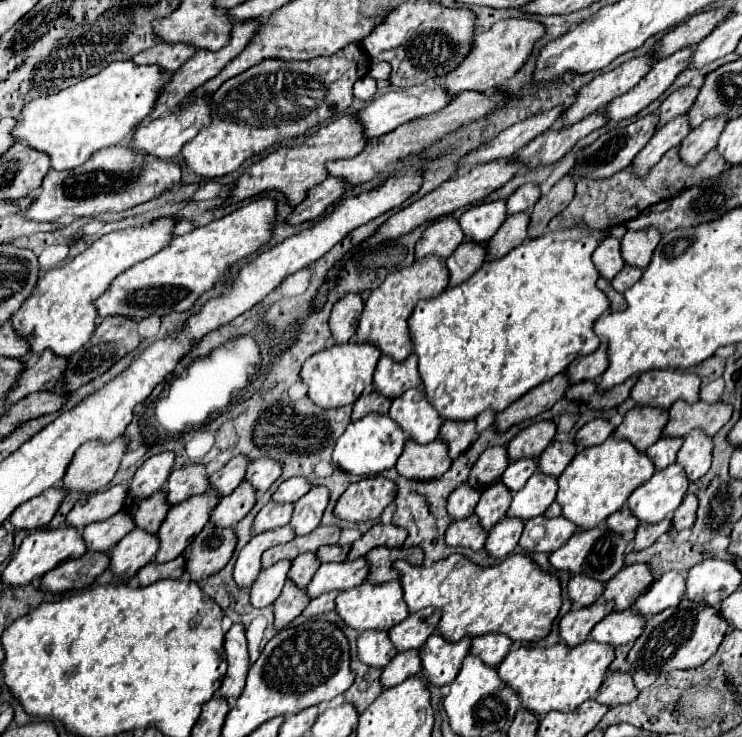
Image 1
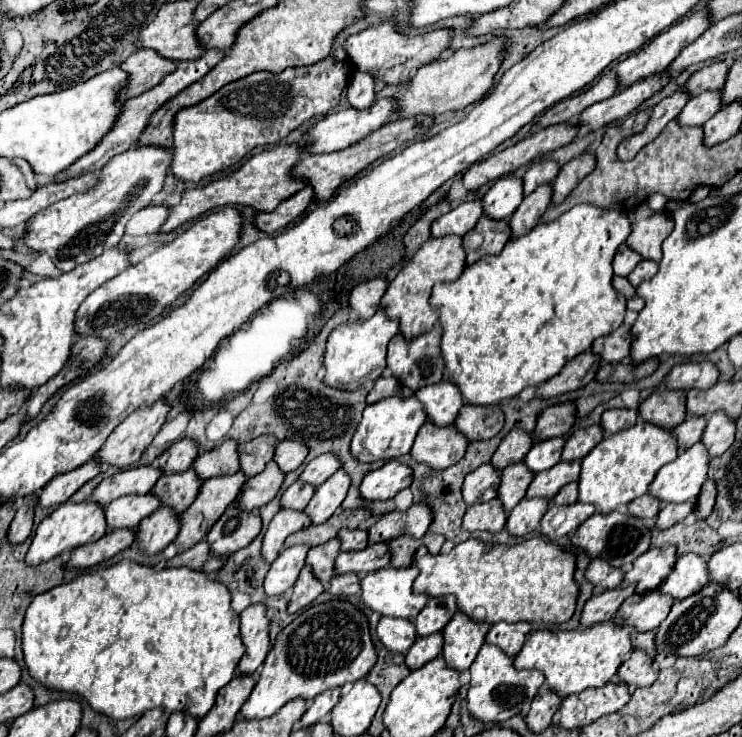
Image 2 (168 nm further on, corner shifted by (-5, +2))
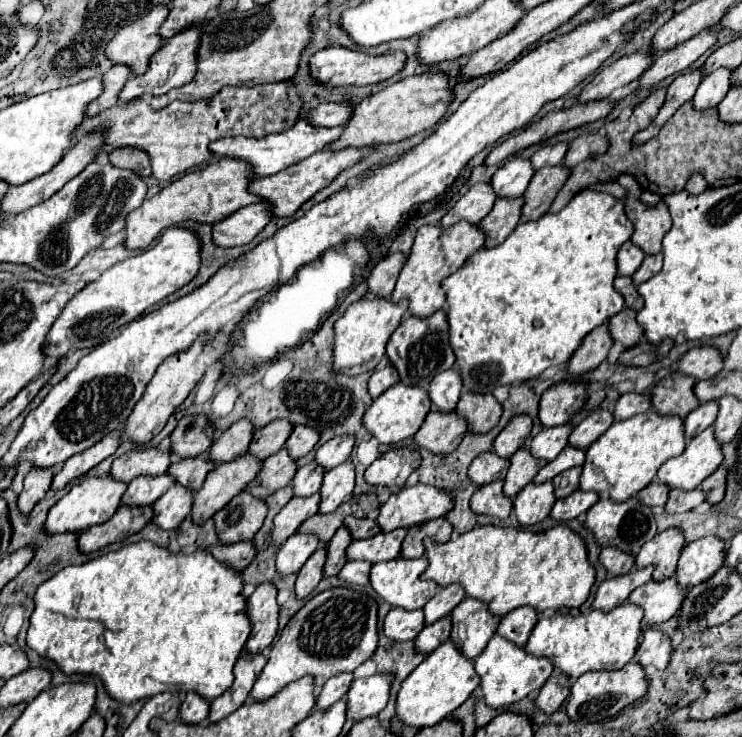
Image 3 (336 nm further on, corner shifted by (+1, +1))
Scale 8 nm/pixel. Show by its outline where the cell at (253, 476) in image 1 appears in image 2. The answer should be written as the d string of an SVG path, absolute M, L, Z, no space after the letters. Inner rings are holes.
M282 440L276 446L274 460L276 460L276 464L280 466L282 472L292 472L292 470L296 470L304 462L306 454L308 454L306 444L296 442L296 440Z

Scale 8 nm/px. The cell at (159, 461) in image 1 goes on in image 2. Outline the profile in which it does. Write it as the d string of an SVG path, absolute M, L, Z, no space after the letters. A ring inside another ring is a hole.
M182 438L162 452L162 456L158 458L158 468L164 472L184 472L192 468L198 454L200 454L200 448L196 440Z

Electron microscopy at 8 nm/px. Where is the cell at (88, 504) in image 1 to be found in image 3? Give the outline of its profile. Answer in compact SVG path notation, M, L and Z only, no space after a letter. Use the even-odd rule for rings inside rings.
M132 449L122 457L114 459L110 475L114 481L130 483L136 477L158 477L164 475L170 465L170 451L158 449Z

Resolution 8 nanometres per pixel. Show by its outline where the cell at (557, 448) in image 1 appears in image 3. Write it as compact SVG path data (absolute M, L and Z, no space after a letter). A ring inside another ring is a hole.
M594 411L590 417L586 417L582 423L578 423L572 433L570 433L570 439L568 443L576 449L588 449L610 425L612 425L614 417L610 411Z

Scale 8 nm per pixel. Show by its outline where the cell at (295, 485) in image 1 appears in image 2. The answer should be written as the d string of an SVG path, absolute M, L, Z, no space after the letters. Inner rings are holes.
M322 454L322 456L316 456L312 462L306 464L300 478L318 488L326 478L330 478L336 470L340 470L340 466L342 466L342 462L338 460L338 456Z

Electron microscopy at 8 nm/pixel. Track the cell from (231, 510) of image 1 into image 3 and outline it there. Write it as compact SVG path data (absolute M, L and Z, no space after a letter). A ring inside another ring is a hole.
M280 449L276 455L270 455L268 459L264 459L260 473L252 483L248 483L246 489L258 499L266 499L278 489L290 485L294 473L296 473L296 461L288 457L286 449Z

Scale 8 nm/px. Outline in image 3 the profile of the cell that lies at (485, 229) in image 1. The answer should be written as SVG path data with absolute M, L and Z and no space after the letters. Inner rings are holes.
M512 157L510 161L506 161L492 177L490 185L496 193L496 197L508 197L508 199L516 199L522 197L530 179L532 179L534 171L528 159L522 157Z

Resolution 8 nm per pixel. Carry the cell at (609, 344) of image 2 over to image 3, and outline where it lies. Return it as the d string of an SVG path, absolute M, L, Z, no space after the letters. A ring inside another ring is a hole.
M622 309L608 321L608 331L612 341L622 343L626 349L636 347L642 341L640 325L636 325L636 311L632 309Z

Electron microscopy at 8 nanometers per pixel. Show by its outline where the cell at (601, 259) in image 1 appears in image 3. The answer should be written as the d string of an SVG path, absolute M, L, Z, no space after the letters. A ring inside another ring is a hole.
M626 241L620 251L618 251L618 259L616 259L616 267L618 267L618 275L632 275L640 263L644 259L644 253L632 245L630 241Z

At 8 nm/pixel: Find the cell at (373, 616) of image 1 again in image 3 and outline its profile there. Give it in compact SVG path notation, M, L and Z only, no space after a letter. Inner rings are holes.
M396 557L388 563L376 563L370 571L370 585L390 607L400 607L406 611L422 609L438 591L436 583L420 579L420 573L426 569L426 565L428 561L424 557Z

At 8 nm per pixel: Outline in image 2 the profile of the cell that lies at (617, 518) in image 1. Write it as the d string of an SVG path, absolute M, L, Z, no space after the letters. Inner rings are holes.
M644 494L636 500L632 500L632 504L628 506L628 514L638 516L638 518L652 518L660 512L660 500L654 500L654 496Z

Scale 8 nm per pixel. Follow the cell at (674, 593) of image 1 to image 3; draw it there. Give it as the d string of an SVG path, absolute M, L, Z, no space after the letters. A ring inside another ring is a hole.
M714 537L688 543L682 549L678 567L676 567L678 585L682 589L690 589L694 585L708 581L722 567L720 553L724 553L724 549L726 549L726 543Z

